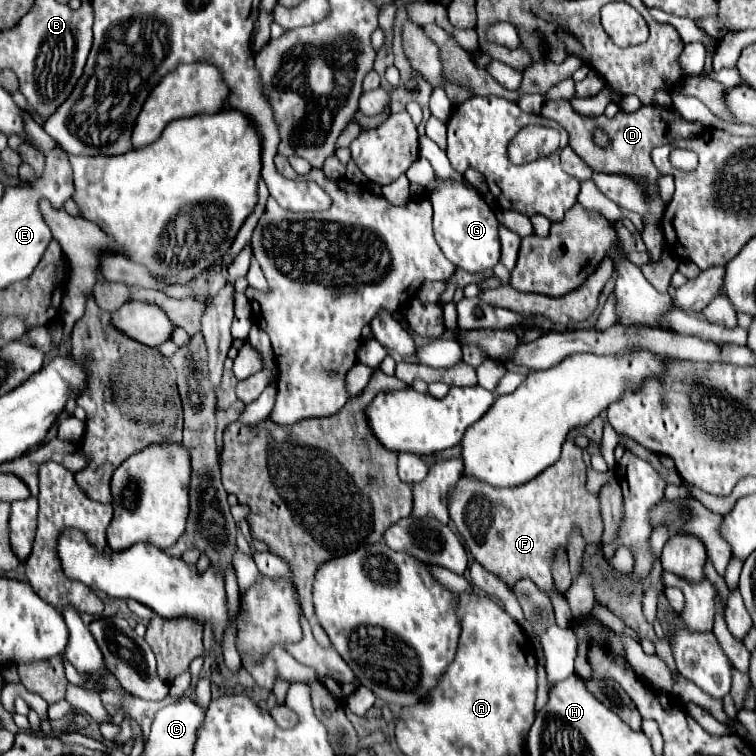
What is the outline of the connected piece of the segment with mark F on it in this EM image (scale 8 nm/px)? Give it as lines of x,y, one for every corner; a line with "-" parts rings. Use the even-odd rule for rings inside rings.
567,439
559,461
525,485
499,489
477,481
475,477
461,477
449,495
449,515
473,559
487,571
499,575
509,587
515,585
515,581
529,577
535,585
543,587
543,591
549,591
559,627
569,625
571,611
565,597
553,591
551,555
557,547
567,547
567,539
575,525
581,527
581,533
589,543
599,541
603,533
597,505
599,499
585,487
585,463
581,453
583,451
575,441

